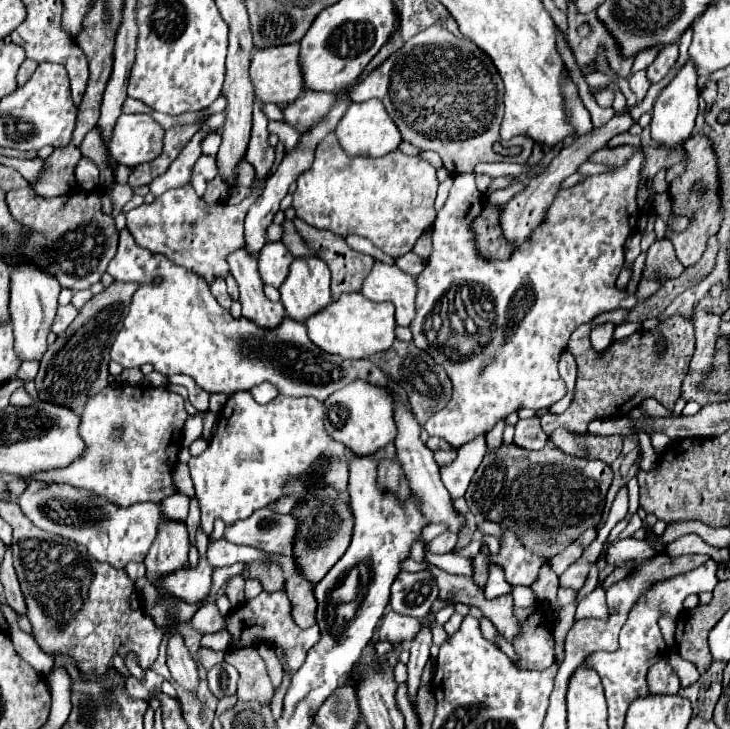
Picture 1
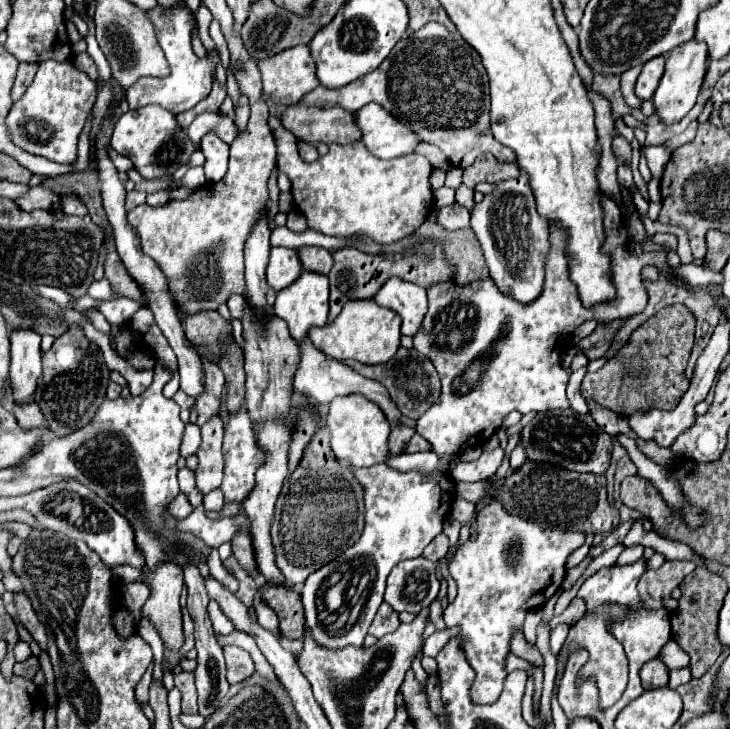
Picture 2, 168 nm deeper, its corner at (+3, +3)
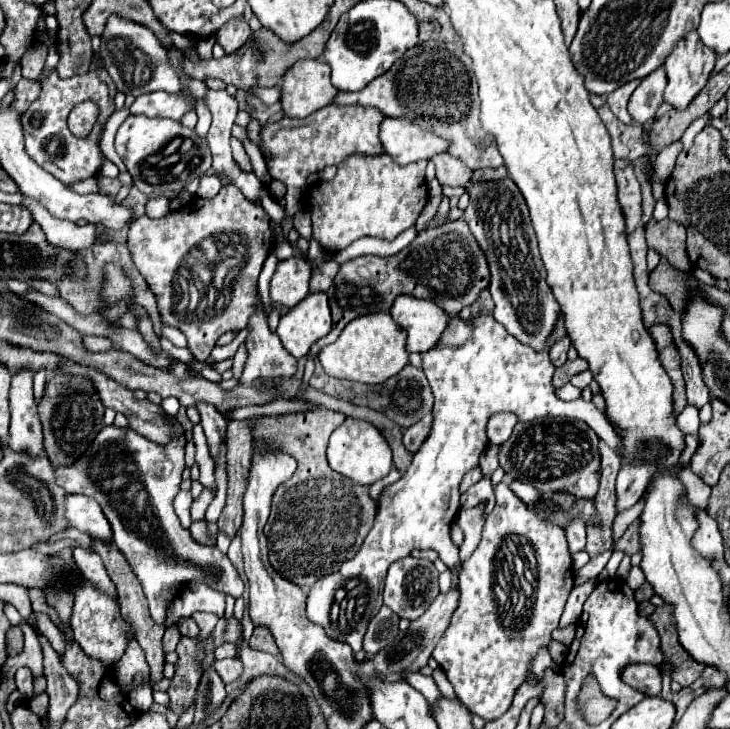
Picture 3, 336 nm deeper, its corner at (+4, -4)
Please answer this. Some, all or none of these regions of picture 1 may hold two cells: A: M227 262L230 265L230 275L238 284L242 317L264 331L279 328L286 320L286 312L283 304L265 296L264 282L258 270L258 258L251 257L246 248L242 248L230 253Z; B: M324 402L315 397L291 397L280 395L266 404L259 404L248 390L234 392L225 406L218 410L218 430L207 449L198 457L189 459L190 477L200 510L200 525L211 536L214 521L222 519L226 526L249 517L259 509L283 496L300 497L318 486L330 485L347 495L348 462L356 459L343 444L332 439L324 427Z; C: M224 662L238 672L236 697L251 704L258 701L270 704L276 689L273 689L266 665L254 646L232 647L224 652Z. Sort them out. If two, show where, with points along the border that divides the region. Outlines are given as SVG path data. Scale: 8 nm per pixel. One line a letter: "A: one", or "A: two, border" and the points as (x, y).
A: one
B: one
C: one

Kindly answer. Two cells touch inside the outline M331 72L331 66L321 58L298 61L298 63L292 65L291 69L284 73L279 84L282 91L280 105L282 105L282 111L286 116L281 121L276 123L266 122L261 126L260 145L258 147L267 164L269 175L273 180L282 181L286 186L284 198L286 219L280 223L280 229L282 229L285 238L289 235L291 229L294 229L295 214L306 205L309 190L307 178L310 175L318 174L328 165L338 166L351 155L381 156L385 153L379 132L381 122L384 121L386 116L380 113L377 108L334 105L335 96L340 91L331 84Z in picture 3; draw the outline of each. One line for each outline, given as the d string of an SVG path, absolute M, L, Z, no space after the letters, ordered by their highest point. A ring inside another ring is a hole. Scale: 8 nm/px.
M321 58L298 61L292 65L279 84L284 115L306 119L317 110L334 104L340 91L331 84L331 72L331 66Z
M332 104L306 119L285 116L281 121L266 122L261 126L258 147L269 175L286 186L286 219L280 223L285 238L294 229L295 214L306 205L309 190L307 178L310 175L318 174L328 165L338 166L351 155L381 156L385 153L379 135L384 118L386 116L377 108Z

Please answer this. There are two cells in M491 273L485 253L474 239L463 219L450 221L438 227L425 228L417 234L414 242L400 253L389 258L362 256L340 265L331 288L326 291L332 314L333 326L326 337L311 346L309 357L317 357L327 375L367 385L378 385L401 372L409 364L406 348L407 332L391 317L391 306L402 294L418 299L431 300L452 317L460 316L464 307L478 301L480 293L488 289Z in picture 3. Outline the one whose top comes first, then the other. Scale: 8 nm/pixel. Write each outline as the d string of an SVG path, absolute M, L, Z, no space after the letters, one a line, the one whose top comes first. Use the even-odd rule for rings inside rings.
M463 219L450 221L438 227L425 228L417 234L412 244L409 244L400 253L392 257L383 258L373 255L356 257L356 259L349 260L340 265L331 288L326 291L333 326L326 337L318 339L311 346L309 357L317 357L323 347L335 342L346 325L354 321L354 319L362 317L362 315L370 315L370 313L390 312L396 297L402 294L434 301L434 303L439 305L440 309L444 309L450 318L452 318L460 316L461 310L464 307L475 304L479 299L480 293L488 289L490 280L491 273L485 253L480 249L479 243L474 239L466 221Z
M390 312L370 313L349 322L335 342L318 353L318 361L327 375L367 385L378 385L401 372L409 364L407 332Z

